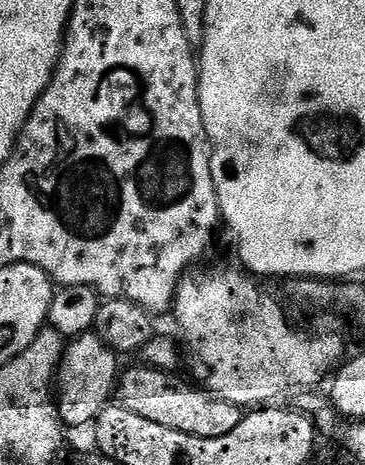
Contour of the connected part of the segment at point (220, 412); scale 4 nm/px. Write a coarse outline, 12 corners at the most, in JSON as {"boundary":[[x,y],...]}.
{"boundary":[[174,371],[122,373],[117,403],[157,426],[225,438],[244,409]]}

